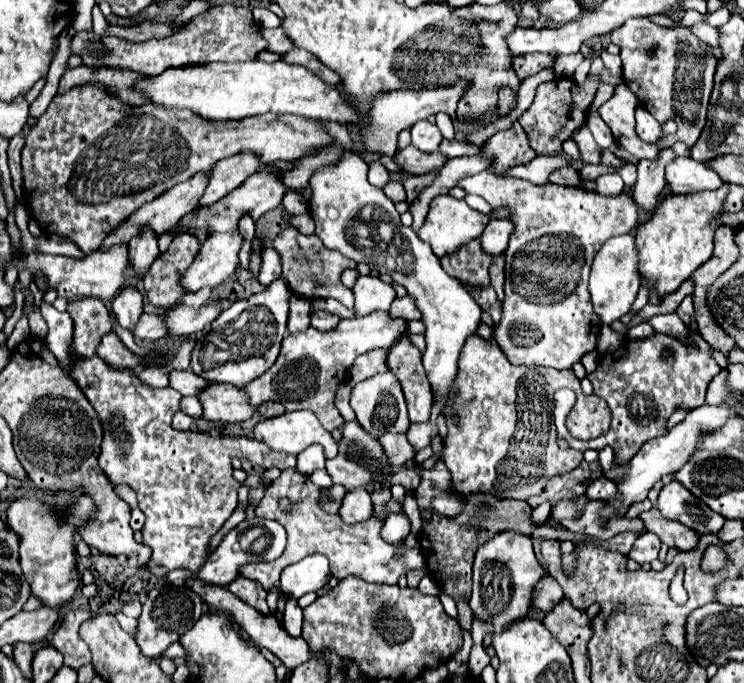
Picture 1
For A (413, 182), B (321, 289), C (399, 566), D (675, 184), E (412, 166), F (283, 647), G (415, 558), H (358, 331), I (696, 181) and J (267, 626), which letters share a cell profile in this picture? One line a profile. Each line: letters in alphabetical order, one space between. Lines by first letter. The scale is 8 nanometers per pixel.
A
B
C G
D I
E
F J
H

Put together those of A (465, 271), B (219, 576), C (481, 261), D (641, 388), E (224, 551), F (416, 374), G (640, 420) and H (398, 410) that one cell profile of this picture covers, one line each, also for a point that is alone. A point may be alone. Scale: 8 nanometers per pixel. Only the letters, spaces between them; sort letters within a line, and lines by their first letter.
A C
B E
D G
F
H

